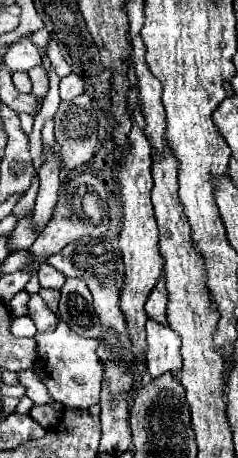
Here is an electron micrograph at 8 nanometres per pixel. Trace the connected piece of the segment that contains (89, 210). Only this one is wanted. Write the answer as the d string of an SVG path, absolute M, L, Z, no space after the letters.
M93 174L73 176L73 182L67 182L67 186L61 188L59 200L57 200L55 210L53 210L53 216L51 216L49 224L45 226L43 234L39 234L37 240L33 242L33 246L27 248L27 252L31 252L31 256L35 256L35 260L31 260L31 264L27 264L27 268L23 268L25 272L31 272L31 278L29 278L27 286L25 286L25 292L35 294L40 290L37 272L33 272L35 264L45 264L45 260L51 254L57 254L69 242L73 242L73 240L77 240L81 236L99 236L103 232L107 232L107 228L109 228L109 212L107 212L105 182L97 180Z

